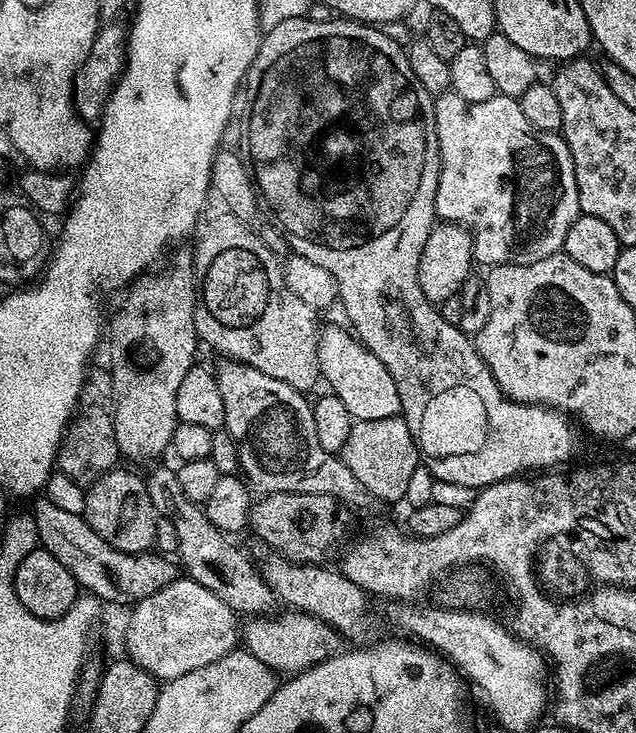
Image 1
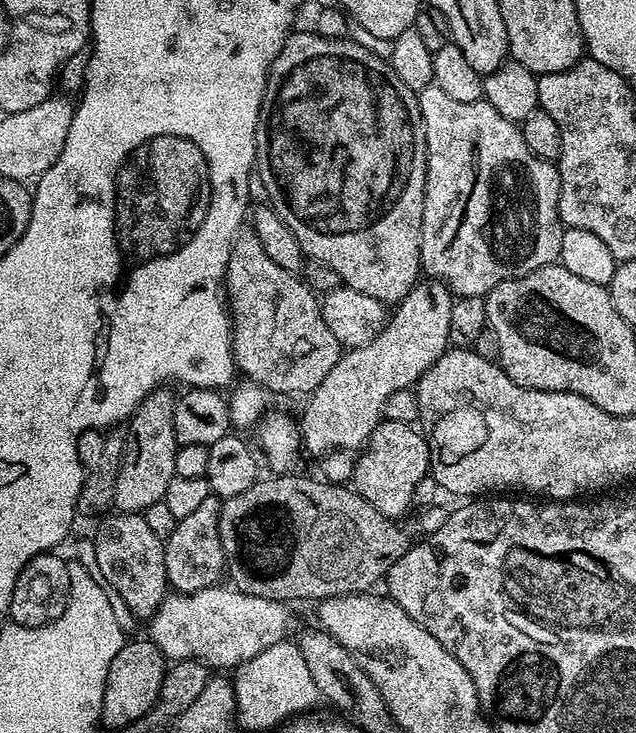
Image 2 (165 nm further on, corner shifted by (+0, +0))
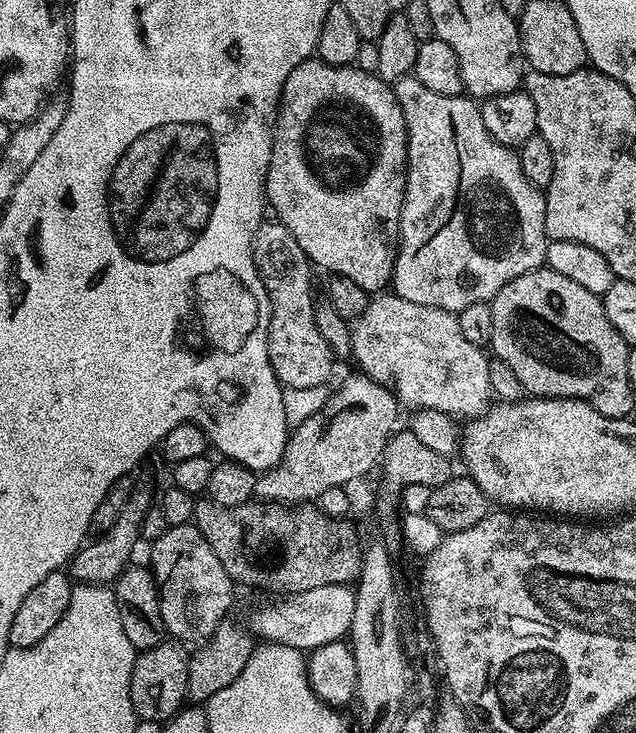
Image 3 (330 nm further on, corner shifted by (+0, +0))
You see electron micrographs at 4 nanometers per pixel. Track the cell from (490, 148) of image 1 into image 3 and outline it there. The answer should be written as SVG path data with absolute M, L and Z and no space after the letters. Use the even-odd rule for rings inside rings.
M411 74L395 81L394 91L406 122L408 177L390 288L395 295L406 298L406 302L458 314L479 300L491 301L506 282L544 264L549 242L544 192L522 174L519 155L499 144L486 130L477 101L464 94L434 94L434 90L426 90Z

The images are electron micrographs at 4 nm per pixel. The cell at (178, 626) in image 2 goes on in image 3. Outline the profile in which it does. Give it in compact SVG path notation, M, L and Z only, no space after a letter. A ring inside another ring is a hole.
M347 584L319 586L281 600L284 600L281 604L272 604L252 616L251 631L261 641L311 650L335 640L344 640L351 633L356 592Z

